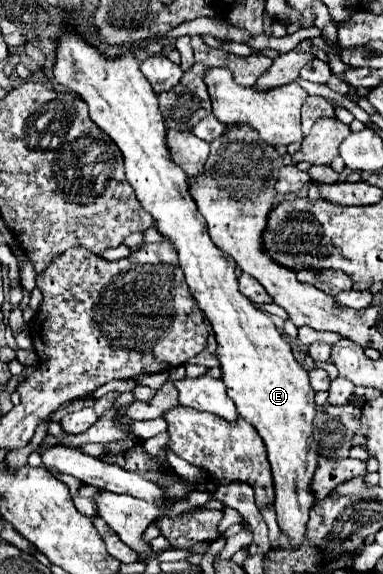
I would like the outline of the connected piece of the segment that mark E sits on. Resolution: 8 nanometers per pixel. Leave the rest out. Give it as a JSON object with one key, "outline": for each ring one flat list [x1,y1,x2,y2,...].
{"outline":[[68,23,62,27,58,39,56,39,56,61,54,61,54,79,76,91,90,107,90,119,112,137,112,141,120,147,124,155,126,165,126,179,136,191,136,199,140,205,154,217,156,229,162,233,164,239,168,239,176,251,178,251,178,263,186,275,186,283,190,287,192,297,196,299,198,307,210,321,214,333,216,333,216,357,222,367,222,381,228,389,228,397,236,403,236,409,240,417,244,417,248,423,254,425,258,435,262,437,266,449,268,449,268,461,272,465,272,477,274,477,274,489,276,489,276,513,278,513,278,525,282,531,286,531,292,537,294,545,300,545,304,541,304,531,308,523,308,511,314,505,310,481,316,471,316,443,312,439,312,419,314,419,314,391,308,381,308,373,296,363,290,345,282,339,272,319,258,311,256,305,252,305,250,299,246,299,236,281,236,261,220,251,208,231,204,217,200,215,194,197,190,195,190,177,172,161,170,149,166,145,166,125,162,119,162,113,158,109,158,97,148,83,148,79,140,71,140,61,136,57,136,47,128,47,126,53,118,57,104,55,98,47,88,43,78,29]]}

